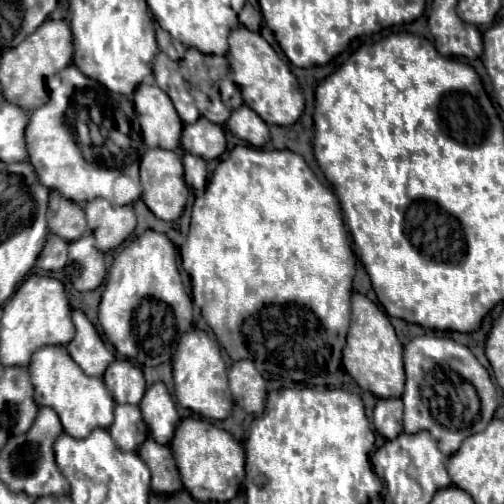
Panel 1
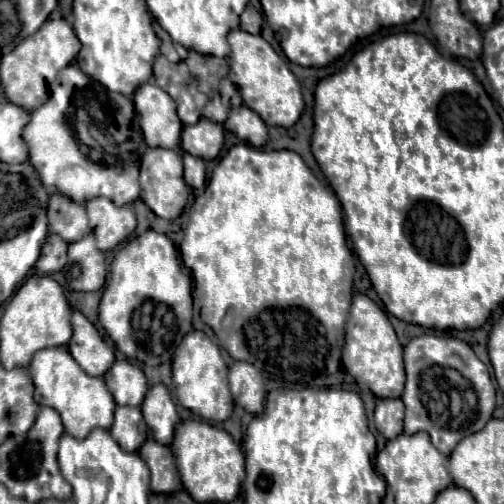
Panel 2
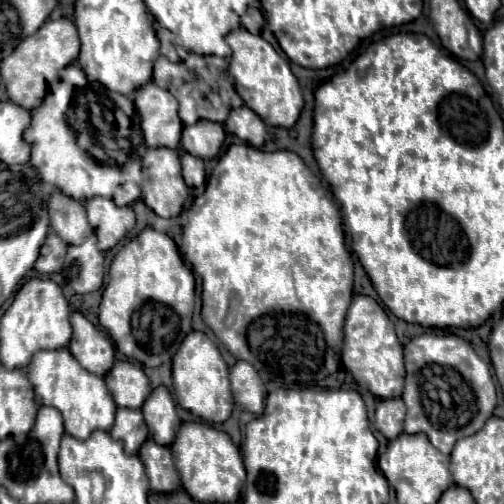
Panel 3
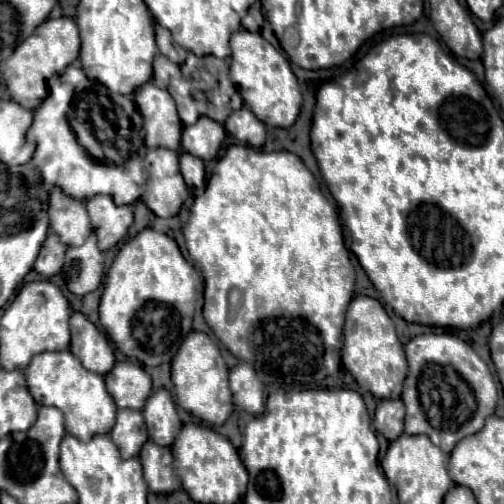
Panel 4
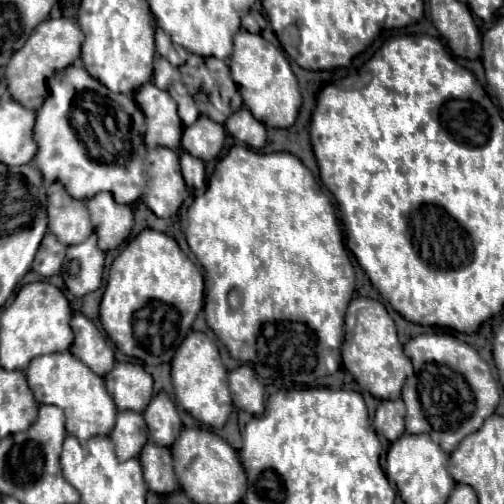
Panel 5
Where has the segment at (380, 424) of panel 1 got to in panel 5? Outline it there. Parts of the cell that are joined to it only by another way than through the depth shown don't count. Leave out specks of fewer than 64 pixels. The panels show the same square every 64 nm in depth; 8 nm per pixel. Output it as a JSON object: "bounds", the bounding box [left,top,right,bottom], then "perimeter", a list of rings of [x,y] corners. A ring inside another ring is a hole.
{"bounds":[374,400,404,442],"perimeter":[[[383,400],[378,405],[374,416],[374,430],[394,442],[404,434],[404,402],[398,400]]]}

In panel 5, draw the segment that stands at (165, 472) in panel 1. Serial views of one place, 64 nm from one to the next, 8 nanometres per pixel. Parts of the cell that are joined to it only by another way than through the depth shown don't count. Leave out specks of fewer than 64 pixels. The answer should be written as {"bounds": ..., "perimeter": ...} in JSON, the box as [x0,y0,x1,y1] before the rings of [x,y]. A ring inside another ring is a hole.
{"bounds":[140,440,180,494],"perimeter":[[[148,440],[148,444],[144,446],[144,452],[140,454],[140,462],[144,468],[144,480],[150,492],[170,494],[178,490],[180,484],[172,470],[172,456],[168,448],[158,446],[152,440]]]}

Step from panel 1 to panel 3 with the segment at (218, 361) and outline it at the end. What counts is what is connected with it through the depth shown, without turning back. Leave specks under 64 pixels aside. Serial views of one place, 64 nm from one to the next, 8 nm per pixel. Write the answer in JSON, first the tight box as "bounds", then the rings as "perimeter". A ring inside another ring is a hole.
{"bounds":[172,330,232,422],"perimeter":[[[192,330],[184,344],[180,344],[174,360],[172,360],[172,378],[174,378],[174,394],[182,408],[190,410],[194,416],[206,422],[224,422],[232,414],[232,392],[228,382],[228,366],[220,356],[218,346],[204,334]]]}

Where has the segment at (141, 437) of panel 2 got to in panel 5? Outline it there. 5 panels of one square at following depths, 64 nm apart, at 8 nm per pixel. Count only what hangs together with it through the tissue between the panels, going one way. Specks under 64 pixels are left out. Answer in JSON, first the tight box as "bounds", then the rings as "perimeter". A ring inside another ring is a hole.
{"bounds":[110,412,148,462],"perimeter":[[[118,412],[116,426],[110,434],[110,440],[114,442],[116,456],[120,462],[138,458],[142,446],[148,440],[148,428],[144,424],[144,418],[140,412]]]}

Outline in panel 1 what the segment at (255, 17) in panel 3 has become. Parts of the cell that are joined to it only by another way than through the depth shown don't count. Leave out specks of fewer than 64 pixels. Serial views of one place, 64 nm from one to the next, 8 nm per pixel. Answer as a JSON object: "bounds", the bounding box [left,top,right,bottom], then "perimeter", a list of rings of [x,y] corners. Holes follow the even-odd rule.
{"bounds":[238,4,262,32],"perimeter":[[[246,4],[246,6],[242,8],[242,12],[238,14],[238,18],[240,18],[240,22],[242,22],[248,30],[252,30],[252,32],[261,30],[262,14],[260,14],[256,8],[252,8],[250,4]]]}

